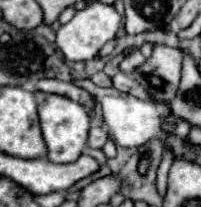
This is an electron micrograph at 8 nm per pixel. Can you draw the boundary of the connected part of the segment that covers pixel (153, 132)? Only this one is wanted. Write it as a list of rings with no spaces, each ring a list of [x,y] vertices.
[[[80,80],[80,86],[84,90],[88,90],[92,96],[98,98],[98,102],[102,104],[102,114],[104,114],[104,122],[108,124],[110,136],[118,146],[144,146],[146,142],[158,138],[158,140],[166,140],[166,132],[162,132],[162,118],[160,112],[156,110],[156,104],[152,100],[140,100],[136,96],[118,92],[116,88],[100,88],[90,84],[90,80]]]

